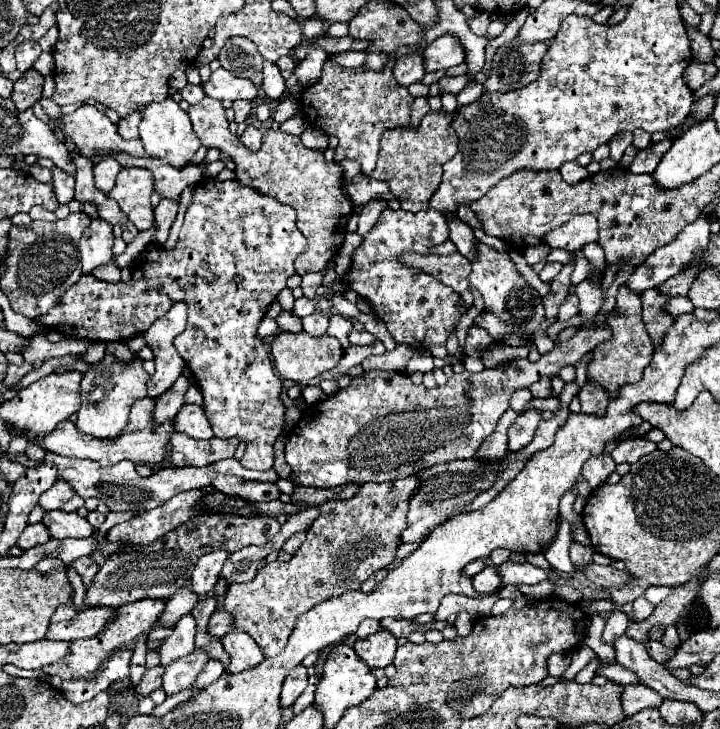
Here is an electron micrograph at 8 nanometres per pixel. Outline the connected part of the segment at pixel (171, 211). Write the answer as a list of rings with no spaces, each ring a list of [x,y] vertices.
[[[164,198],[160,200],[160,204],[154,210],[156,230],[154,230],[154,236],[152,236],[150,244],[164,246],[164,242],[168,238],[168,232],[170,232],[170,226],[172,226],[172,222],[176,218],[176,212],[178,212],[178,202],[172,204],[172,200],[164,200]]]

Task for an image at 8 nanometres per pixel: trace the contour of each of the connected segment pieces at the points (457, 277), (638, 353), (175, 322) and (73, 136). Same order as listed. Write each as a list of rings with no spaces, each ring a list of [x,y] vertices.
[[[454,252],[450,256],[420,256],[420,254],[404,254],[400,258],[406,266],[420,268],[424,272],[436,274],[446,286],[454,288],[458,294],[468,290],[468,274],[470,274],[470,260],[464,258],[462,254]]]
[[[622,284],[616,294],[616,306],[610,312],[610,316],[606,318],[612,338],[594,348],[594,358],[588,366],[588,378],[602,384],[610,392],[610,396],[614,396],[618,392],[618,388],[624,384],[640,382],[642,370],[648,366],[648,362],[652,358],[652,344],[648,344],[648,340],[644,340],[644,324],[642,324],[640,310],[642,310],[640,294],[632,292],[628,288],[628,284]]]
[[[176,302],[162,318],[158,318],[146,332],[142,332],[142,338],[146,340],[146,346],[150,346],[150,350],[154,352],[156,362],[156,372],[148,378],[150,398],[164,394],[186,366],[174,348],[174,338],[186,328],[186,312],[188,304]]]
[[[90,104],[62,116],[60,122],[50,120],[50,124],[60,128],[62,134],[84,152],[84,156],[92,156],[92,152],[128,152],[132,156],[148,156],[138,138],[122,140],[116,132],[116,124]]]

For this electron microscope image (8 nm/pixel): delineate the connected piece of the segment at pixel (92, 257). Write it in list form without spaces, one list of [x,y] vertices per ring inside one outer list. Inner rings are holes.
[[[92,220],[78,242],[84,274],[90,274],[94,268],[104,266],[112,260],[112,244],[112,224],[108,224],[106,220]]]

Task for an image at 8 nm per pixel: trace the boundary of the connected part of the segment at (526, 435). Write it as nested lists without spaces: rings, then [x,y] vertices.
[[[536,408],[522,412],[518,416],[516,424],[512,424],[512,430],[508,430],[508,448],[518,452],[524,446],[528,446],[534,438],[534,432],[536,432],[536,426],[540,420],[542,420],[542,412]]]

